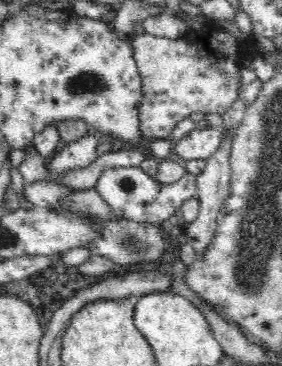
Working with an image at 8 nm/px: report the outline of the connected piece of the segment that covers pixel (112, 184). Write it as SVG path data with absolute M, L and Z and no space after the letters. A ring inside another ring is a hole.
M140 167L108 168L94 188L121 218L139 223L163 224L175 215L185 201L199 199L197 178L198 176L187 172L173 184L162 184L151 179Z

